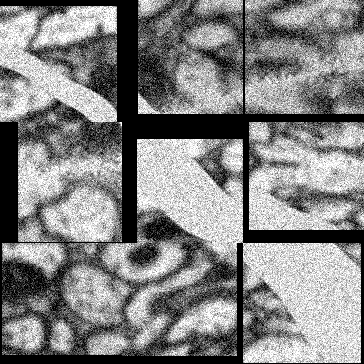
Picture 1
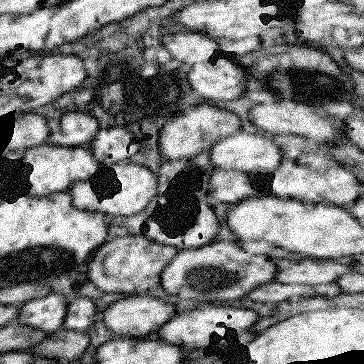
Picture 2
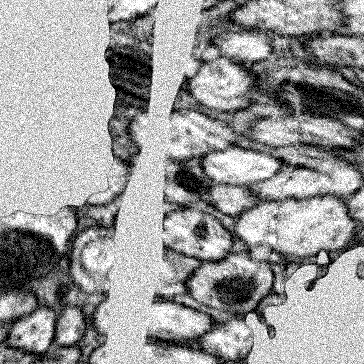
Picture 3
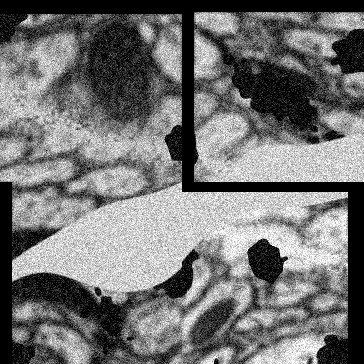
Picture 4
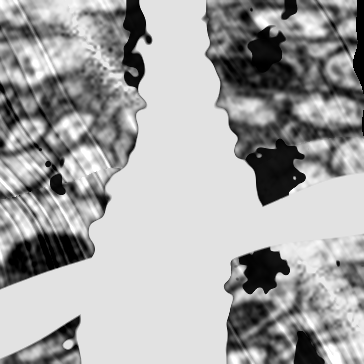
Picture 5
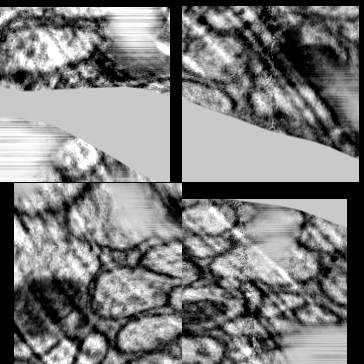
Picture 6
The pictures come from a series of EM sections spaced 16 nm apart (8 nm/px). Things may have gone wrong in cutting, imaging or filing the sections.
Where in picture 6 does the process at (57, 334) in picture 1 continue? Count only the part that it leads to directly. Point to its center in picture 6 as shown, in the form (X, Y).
(92, 351)

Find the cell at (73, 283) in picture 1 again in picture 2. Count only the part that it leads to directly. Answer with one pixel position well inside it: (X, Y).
(127, 264)

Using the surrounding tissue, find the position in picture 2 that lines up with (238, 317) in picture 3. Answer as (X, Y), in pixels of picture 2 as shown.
(215, 305)

